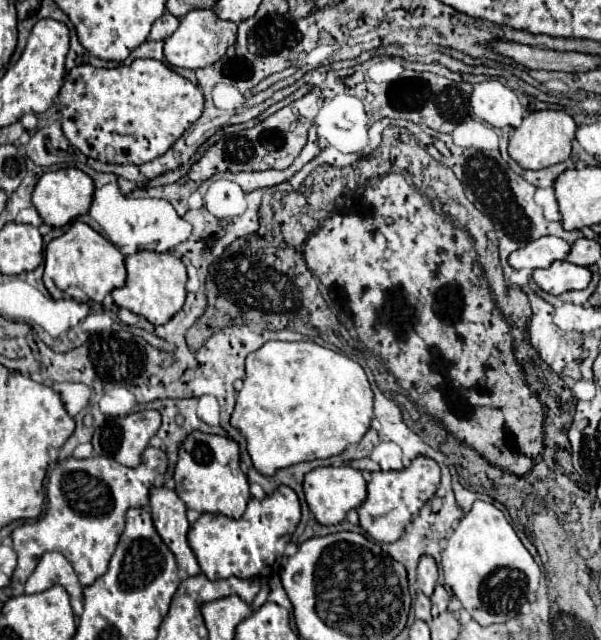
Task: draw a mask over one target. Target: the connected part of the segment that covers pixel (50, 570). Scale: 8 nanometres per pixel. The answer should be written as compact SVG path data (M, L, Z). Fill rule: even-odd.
M46 553L38 563L36 571L26 583L26 593L40 593L52 585L62 585L70 597L82 599L82 585L72 569L72 565L60 553Z

